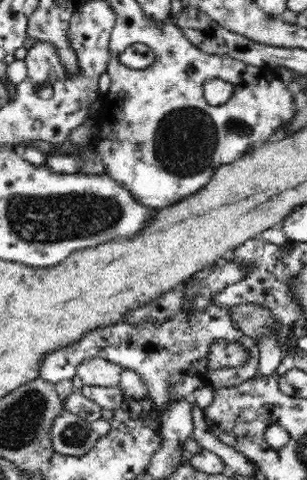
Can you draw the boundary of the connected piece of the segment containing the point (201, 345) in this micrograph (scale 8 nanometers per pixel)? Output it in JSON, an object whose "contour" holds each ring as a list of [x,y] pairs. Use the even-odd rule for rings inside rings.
{"contour":[[[207,304],[198,309],[191,308],[190,310],[181,311],[175,314],[173,319],[162,322],[157,322],[157,320],[153,322],[153,319],[145,320],[142,324],[119,322],[86,330],[78,340],[73,340],[67,347],[59,346],[49,352],[45,352],[38,359],[39,377],[54,384],[65,379],[71,380],[77,375],[77,367],[81,365],[81,362],[85,359],[91,359],[91,357],[105,358],[119,364],[124,369],[135,370],[138,377],[145,383],[146,389],[149,390],[149,395],[154,402],[155,408],[159,411],[165,411],[176,402],[180,402],[181,398],[192,395],[197,387],[205,385],[212,389],[215,387],[233,387],[252,379],[258,373],[260,349],[251,336],[245,335],[239,327],[235,326],[227,307],[219,308],[214,304]],[[221,339],[241,343],[249,352],[249,358],[241,366],[218,368],[212,373],[208,373],[206,371],[206,351],[213,340],[221,341]]]}

